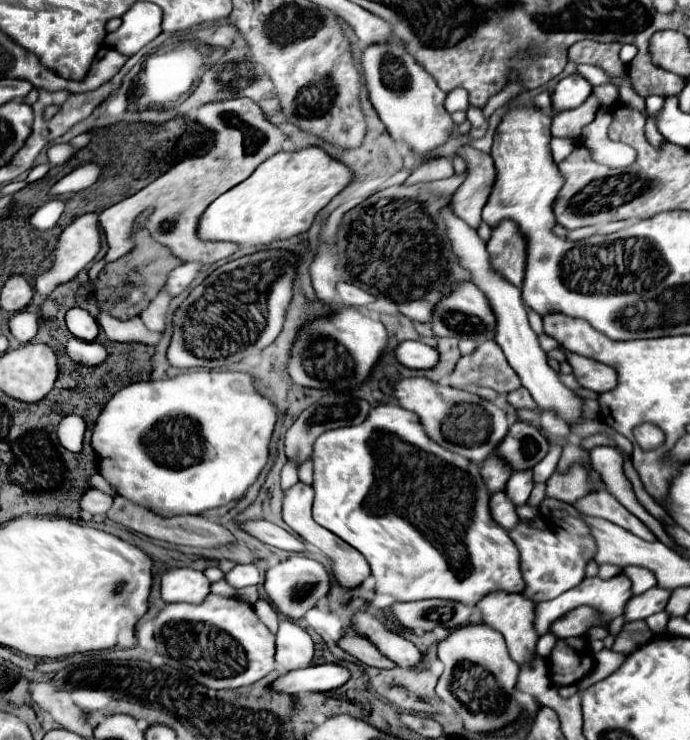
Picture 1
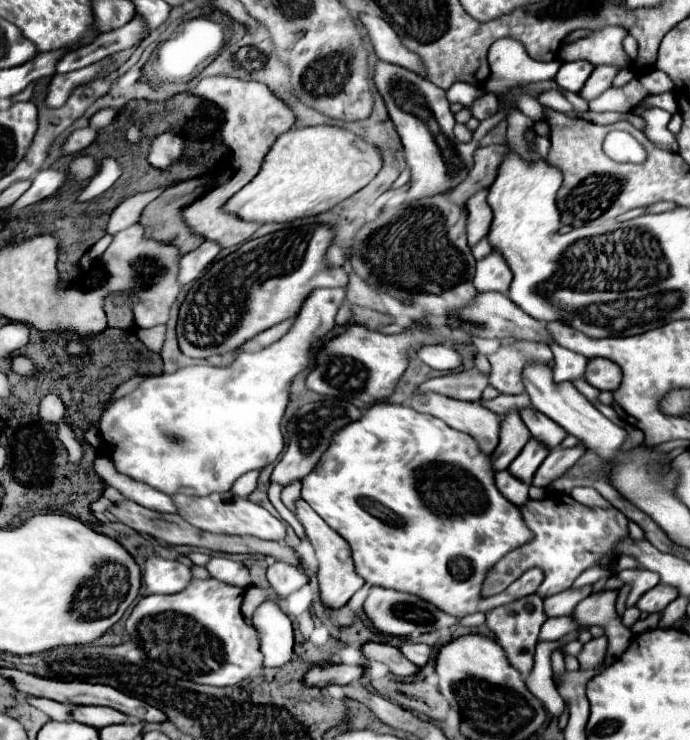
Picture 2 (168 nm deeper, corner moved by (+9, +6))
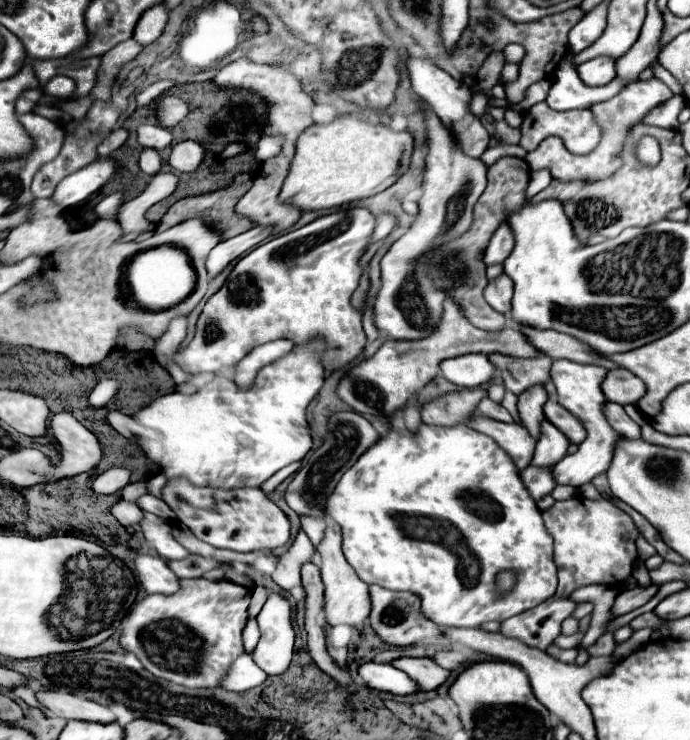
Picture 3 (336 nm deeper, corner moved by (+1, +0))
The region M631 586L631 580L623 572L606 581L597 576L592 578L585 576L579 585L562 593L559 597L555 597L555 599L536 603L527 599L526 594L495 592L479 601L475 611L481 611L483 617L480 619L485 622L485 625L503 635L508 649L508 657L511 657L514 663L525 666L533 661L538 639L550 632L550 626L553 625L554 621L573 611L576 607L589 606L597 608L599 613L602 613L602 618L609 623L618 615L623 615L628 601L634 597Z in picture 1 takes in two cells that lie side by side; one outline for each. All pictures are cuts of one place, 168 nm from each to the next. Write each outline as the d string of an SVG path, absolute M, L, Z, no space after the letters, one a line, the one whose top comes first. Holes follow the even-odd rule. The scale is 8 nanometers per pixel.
M623 572L615 575L612 579L607 579L606 581L597 576L592 578L585 576L585 579L583 579L579 585L562 593L559 597L536 603L536 619L534 622L535 630L537 630L539 636L546 635L546 633L550 632L550 626L553 625L554 621L557 621L566 613L573 611L576 607L581 606L597 608L599 613L602 613L602 618L609 623L612 619L618 617L618 615L623 615L628 601L634 597L631 592L631 586L631 580L627 578Z
M495 592L479 601L475 611L481 611L483 617L480 617L480 619L485 622L485 625L492 627L503 635L508 649L508 657L511 657L514 663L525 666L525 664L533 661L536 645L540 638L534 625L535 609L536 602L527 599L526 594Z

